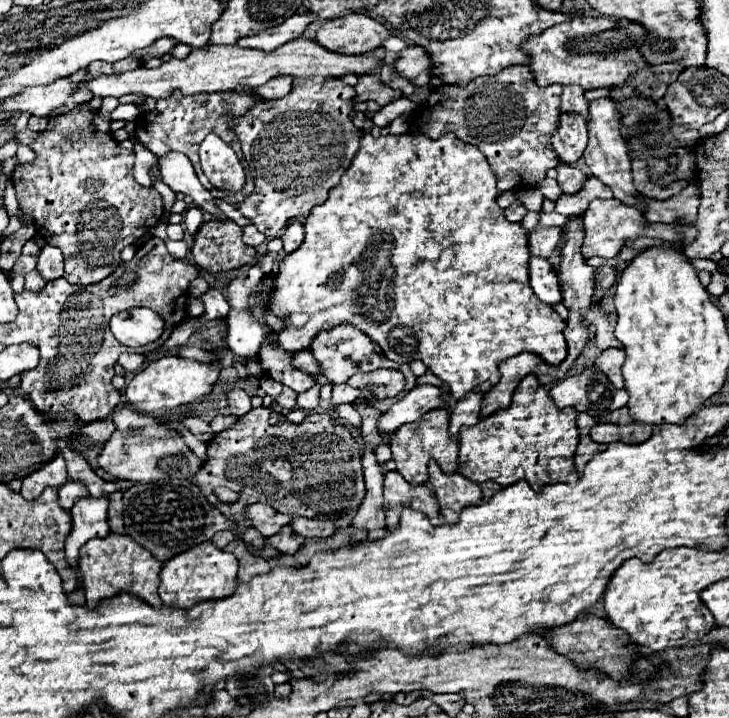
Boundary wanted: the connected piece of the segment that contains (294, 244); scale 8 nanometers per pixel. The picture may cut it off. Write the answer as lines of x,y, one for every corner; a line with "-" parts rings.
291,222
291,224
285,228
281,240
283,240
285,252
297,250
297,248
301,246
301,242
303,242
303,224
301,224
301,222

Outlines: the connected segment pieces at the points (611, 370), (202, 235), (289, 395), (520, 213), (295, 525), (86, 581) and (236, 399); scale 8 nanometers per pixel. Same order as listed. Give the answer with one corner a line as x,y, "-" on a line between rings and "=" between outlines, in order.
607,348
595,360
595,368
601,370
615,388
623,388
623,376
621,376
623,362
625,362
625,352
623,350
619,350
619,348
=
227,220
203,222
193,244
195,264
217,276
221,272
255,264
257,250
247,248
241,240
241,228
=
283,388
283,392
275,398
275,402
277,402
283,410
287,410
287,408
291,408
291,406
297,402
297,394
291,392
289,388
=
515,200
507,210
505,210
505,218
509,220
509,222
521,222
521,218
525,216
525,208
523,208
523,204
519,202
519,200
=
293,518
291,528
305,536
305,538
329,538
337,532
335,524
331,520
303,520
303,518
=
109,534
107,540
89,540
81,548
79,556
79,570
83,576
83,588
85,588
85,598
87,598
87,608
95,608
101,600
109,600
117,596
119,592
131,592
133,596
139,596
143,602
149,606
159,608
161,600
157,594
159,588
159,572
163,564
151,556
145,548
135,544
131,536
125,534
=
241,388
229,390
227,392
227,402
229,402
229,412
233,416
245,416
251,410
251,398

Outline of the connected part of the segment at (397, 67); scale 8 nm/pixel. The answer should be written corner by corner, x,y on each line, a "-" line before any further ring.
411,44
405,50
399,52
393,70
403,76
403,78
415,78
421,72
429,72
429,56
427,52
423,52
423,48

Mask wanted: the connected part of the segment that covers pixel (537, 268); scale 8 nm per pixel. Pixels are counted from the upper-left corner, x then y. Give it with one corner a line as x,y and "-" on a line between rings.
539,256
529,258
529,282
531,282
535,296
541,302
551,304
551,306
557,304
557,302
563,302
561,288
559,288
559,282
557,282
557,274
551,268
549,260
539,258

